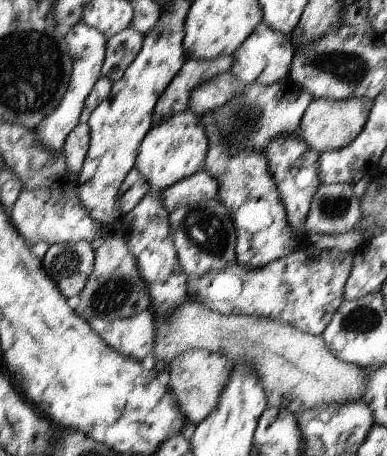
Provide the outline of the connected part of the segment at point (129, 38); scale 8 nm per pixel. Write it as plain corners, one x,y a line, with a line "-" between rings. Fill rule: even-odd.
132,25
110,37
106,41
107,53
102,65
102,76
110,78
112,82
121,80
126,75
126,69
142,51
144,43
144,35

